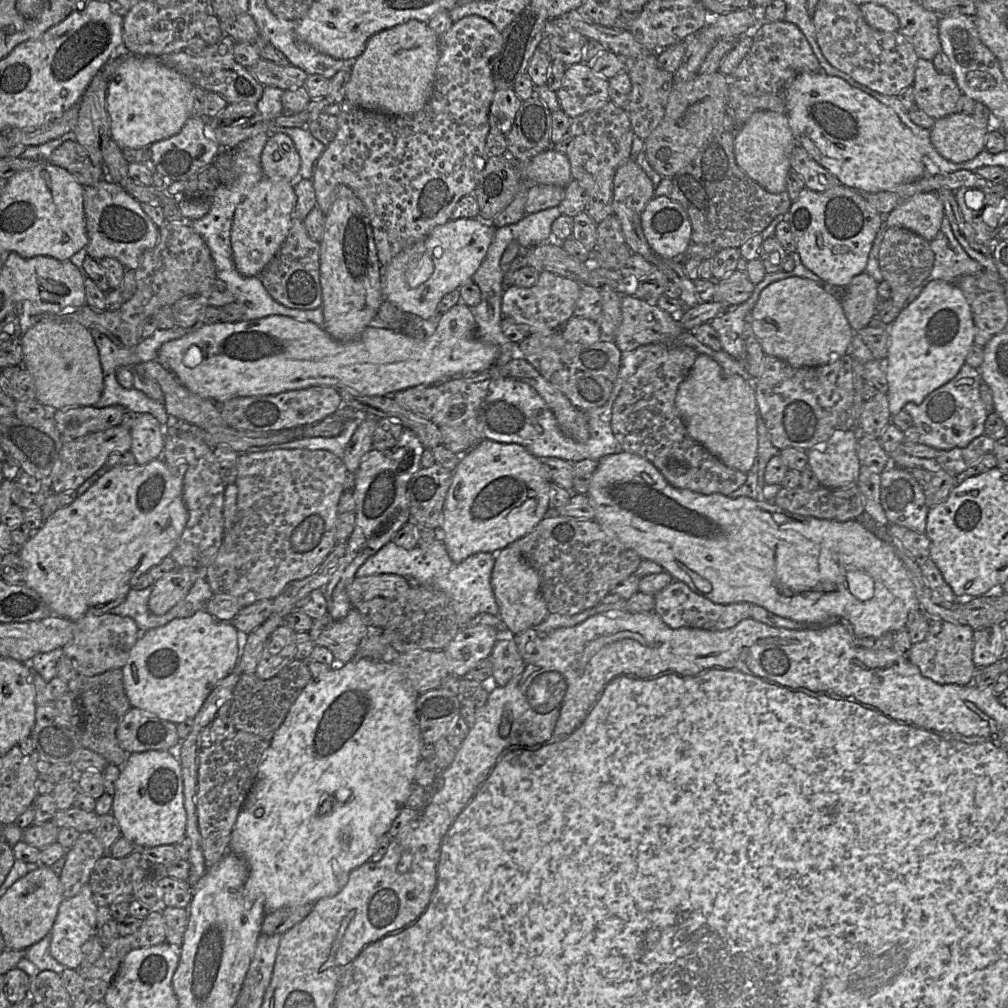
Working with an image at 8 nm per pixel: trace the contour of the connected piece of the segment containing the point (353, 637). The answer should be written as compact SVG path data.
M351 607L345 618L340 620L333 619L328 613L313 619L308 633L316 645L332 652L336 665L357 656L359 643L367 635L368 627L358 610Z

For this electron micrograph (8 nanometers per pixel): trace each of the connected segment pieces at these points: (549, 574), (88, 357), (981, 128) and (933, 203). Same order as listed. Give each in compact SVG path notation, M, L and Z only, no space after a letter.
M545 516L528 534L509 546L517 548L538 574L549 613L574 615L595 607L612 588L635 571L642 558L595 520Z
M40 321L20 338L23 366L30 373L35 398L55 409L93 406L103 390L102 370L95 342L88 328L77 322Z
M953 113L935 121L930 129L930 141L944 159L959 164L975 158L984 149L988 131L988 125L978 122L973 115Z
M920 193L884 216L884 223L887 228L908 229L930 242L939 232L943 216L943 204L937 194Z

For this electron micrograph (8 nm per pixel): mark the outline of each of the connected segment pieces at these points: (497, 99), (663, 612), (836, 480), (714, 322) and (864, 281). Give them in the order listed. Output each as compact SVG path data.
M513 89L497 90L489 110L490 133L506 136L512 128L522 102Z
M673 581L654 595L654 613L672 629L696 628L709 631L725 630L734 627L739 622L751 618L751 605L746 602L719 604L692 591L686 584Z
M838 431L828 441L815 445L807 451L808 467L821 486L838 489L858 484L860 461L858 458L858 439L854 431Z
M795 251L789 255L792 256L795 262L793 271L766 273L762 281L755 285L754 291L747 301L738 305L734 311L727 311L725 314L716 316L709 321L710 325L719 335L722 350L738 361L740 361L743 347L743 330L745 323L750 319L752 310L758 301L761 292L767 286L786 278L801 277L815 281L830 294L829 290L824 286L823 281L821 281L821 278L803 265L798 252Z
M864 271L854 276L844 289L841 307L855 333L867 327L875 313L877 285L878 283Z

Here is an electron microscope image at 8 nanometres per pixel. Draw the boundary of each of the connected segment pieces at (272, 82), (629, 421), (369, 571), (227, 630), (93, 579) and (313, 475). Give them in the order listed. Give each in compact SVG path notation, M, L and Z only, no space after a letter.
M259 59L248 70L263 86L272 86L281 90L303 87L308 76L300 68L292 65L281 66L264 59Z
M669 346L665 352L648 356L626 381L616 398L612 409L611 427L622 451L634 453L650 461L673 487L688 489L702 495L720 493L728 496L746 482L747 473L726 466L693 440L675 404L679 385L688 375L698 355L699 353L689 346Z
M440 534L430 546L415 546L406 550L389 542L370 556L357 570L355 577L375 574L397 574L423 586L443 591L451 601L458 625L466 626L476 615L487 613L498 615L499 608L491 586L491 574L495 556L490 552L479 552L455 563L451 560Z
M207 610L146 631L130 651L122 668L131 707L179 724L194 719L214 687L239 660L238 630L232 621L221 621Z
M159 459L152 460L145 465L114 466L109 468L85 493L78 496L70 505L59 507L37 530L33 531L29 539L20 546L19 556L26 562L26 576L23 585L36 591L48 606L51 615L64 617L70 621L78 621L85 616L98 616L109 612L120 605L133 588L140 575L147 573L150 568L170 556L177 546L188 519L188 512L183 502L183 476L188 465L179 464L178 467L166 467Z
M276 449L263 452L241 454L237 458L237 501L235 521L232 528L224 535L215 559L206 569L206 580L214 594L228 594L236 597L242 607L264 599L274 599L292 581L306 578L324 561L336 545L336 520L338 502L344 492L347 469L343 460L327 450Z

